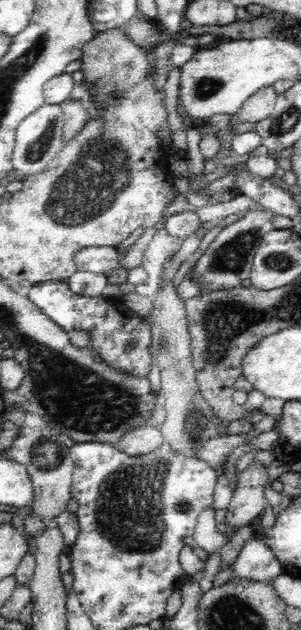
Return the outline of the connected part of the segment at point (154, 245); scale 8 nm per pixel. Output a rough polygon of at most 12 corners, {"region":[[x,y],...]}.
{"region":[[162,224],[143,254],[136,293],[154,299],[166,259],[181,247]]}

